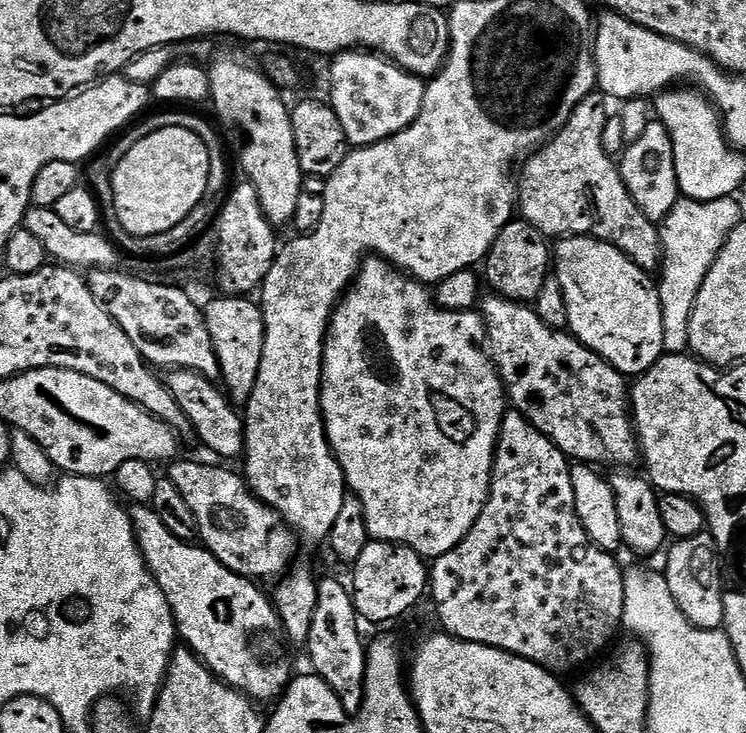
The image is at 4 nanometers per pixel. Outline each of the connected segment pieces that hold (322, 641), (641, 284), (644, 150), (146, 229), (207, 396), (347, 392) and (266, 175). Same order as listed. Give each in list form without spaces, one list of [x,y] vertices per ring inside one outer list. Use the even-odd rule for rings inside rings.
[[[334,579],[317,581],[316,606],[306,649],[310,656],[311,668],[334,690],[343,708],[354,715],[363,704],[367,647],[360,636],[360,619],[356,612],[349,587]]]
[[[566,236],[557,244],[560,245],[557,248],[555,245],[554,248],[554,279],[562,286],[562,294],[566,298],[566,314],[571,335],[584,343],[591,352],[597,352],[606,363],[617,368],[621,376],[625,378],[638,378],[646,370],[653,368],[660,361],[660,357],[665,355],[662,342],[662,306],[660,305],[660,290],[657,281],[649,273],[642,271],[629,256],[622,254],[622,250],[618,250],[613,244],[606,243],[605,240],[595,240],[592,236]]]
[[[653,122],[646,126],[638,142],[625,147],[619,157],[618,167],[630,198],[634,198],[638,210],[642,210],[642,214],[646,214],[650,221],[662,222],[682,198],[678,186],[678,170],[674,170],[674,142],[670,142],[670,134],[664,124]]]
[[[170,126],[142,138],[138,146],[126,150],[112,175],[112,205],[116,208],[118,222],[122,222],[132,236],[160,236],[166,230],[174,230],[174,226],[178,226],[178,222],[185,220],[190,210],[202,202],[211,173],[210,150],[206,150],[206,142],[202,142],[197,132]]]
[[[178,368],[167,373],[166,383],[174,394],[174,402],[182,406],[182,414],[186,414],[186,418],[191,422],[195,439],[200,439],[216,455],[213,457],[224,462],[232,462],[228,460],[235,456],[236,459],[243,457],[244,417],[238,411],[237,405],[233,404],[213,381],[197,372]]]
[[[369,256],[361,263],[351,288],[340,298],[332,321],[328,324],[328,337],[324,339],[322,358],[322,382],[320,383],[320,409],[324,419],[324,429],[328,435],[328,445],[336,456],[347,491],[362,502],[366,514],[366,530],[373,540],[404,544],[425,558],[435,558],[454,550],[466,534],[478,522],[478,514],[488,501],[488,491],[492,481],[492,463],[496,457],[496,443],[500,437],[500,427],[506,411],[504,382],[496,370],[492,357],[479,348],[480,340],[485,339],[484,317],[479,311],[451,312],[437,306],[433,293],[419,280],[399,271],[379,256]]]
[[[224,56],[221,60],[213,59],[211,61],[212,68],[207,69],[208,81],[210,82],[210,104],[216,107],[216,112],[220,115],[220,120],[241,140],[244,145],[240,148],[240,168],[245,172],[247,183],[252,184],[256,190],[258,190],[258,200],[262,202],[262,210],[266,214],[266,218],[273,226],[281,226],[280,224],[291,225],[295,218],[295,210],[298,207],[298,198],[306,191],[306,177],[302,166],[298,166],[298,150],[294,146],[294,126],[292,125],[292,113],[290,111],[289,105],[284,105],[284,100],[282,97],[281,89],[277,88],[271,80],[268,79],[267,75],[263,71],[260,72],[252,64],[247,64],[244,60],[239,60],[236,56]]]

